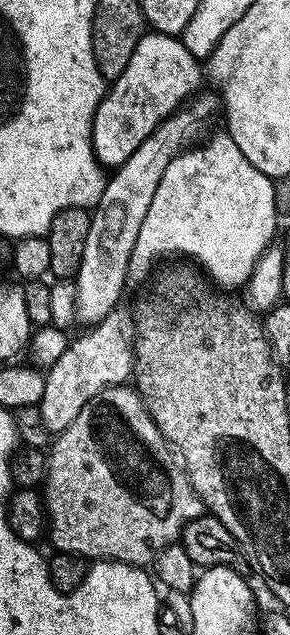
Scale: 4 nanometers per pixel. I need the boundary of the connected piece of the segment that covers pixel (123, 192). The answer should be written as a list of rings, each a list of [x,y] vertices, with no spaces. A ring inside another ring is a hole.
[[[204,91],[193,95],[186,105],[161,120],[152,135],[107,179],[105,190],[90,214],[84,256],[76,275],[76,312],[79,323],[93,324],[104,320],[104,316],[108,316],[108,312],[112,312],[123,301],[122,289],[128,286],[126,273],[129,257],[136,245],[140,224],[144,224],[144,216],[148,216],[148,208],[163,179],[164,169],[168,168],[176,155],[182,153],[189,143],[186,141],[197,141],[206,124],[217,113],[219,115],[220,99],[217,93]]]

